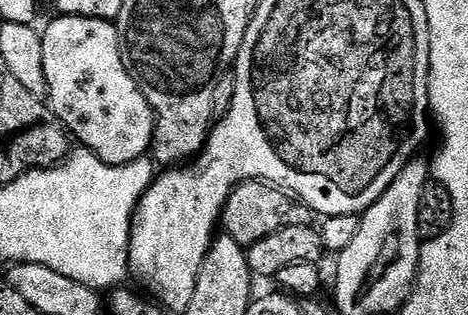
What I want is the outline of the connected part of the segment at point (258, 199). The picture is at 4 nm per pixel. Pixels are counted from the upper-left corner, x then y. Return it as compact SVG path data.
M250 179L249 182L233 188L225 208L221 211L219 223L224 234L230 235L240 247L248 249L263 241L263 237L271 237L271 233L279 233L279 229L291 229L291 225L314 226L315 213L296 195L275 187L272 183Z

